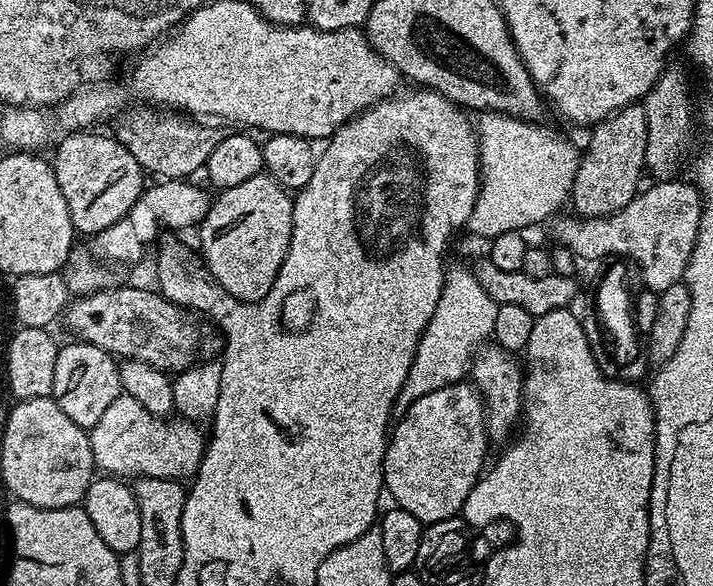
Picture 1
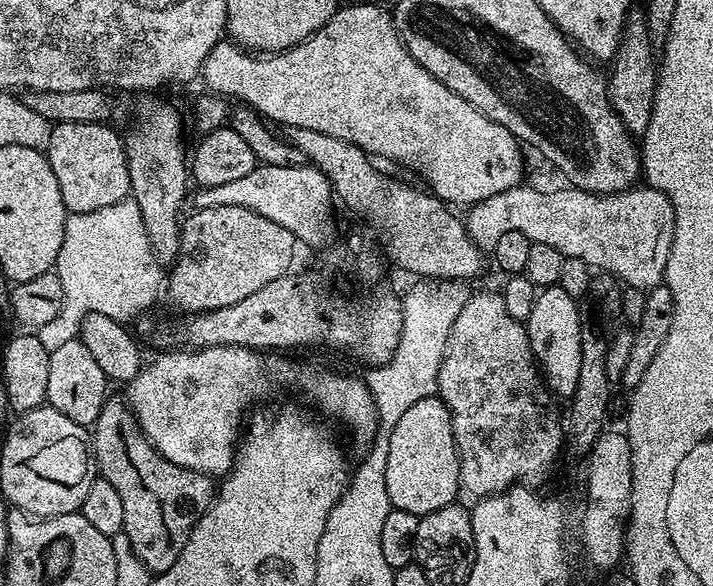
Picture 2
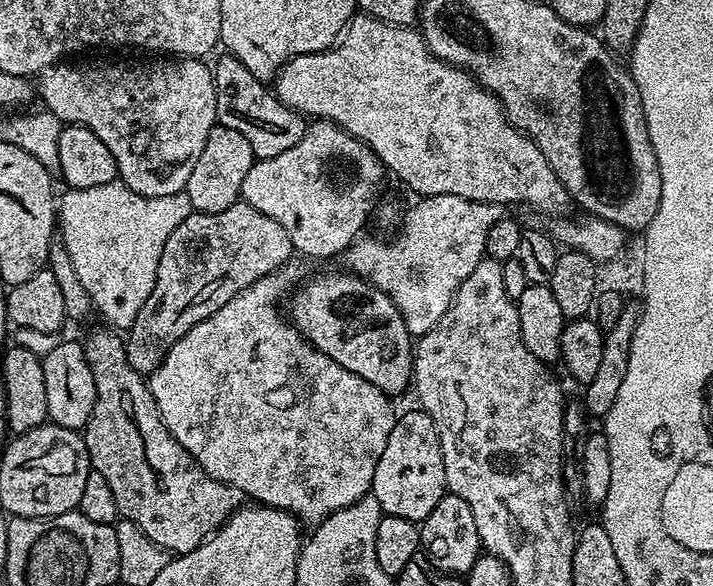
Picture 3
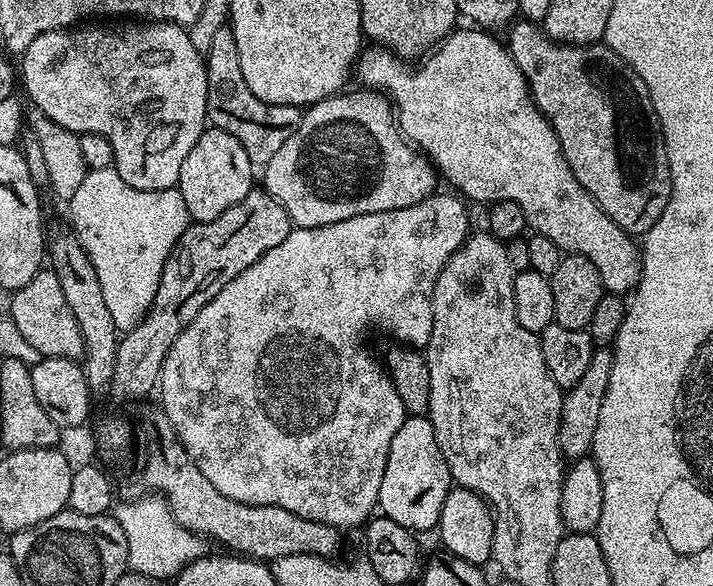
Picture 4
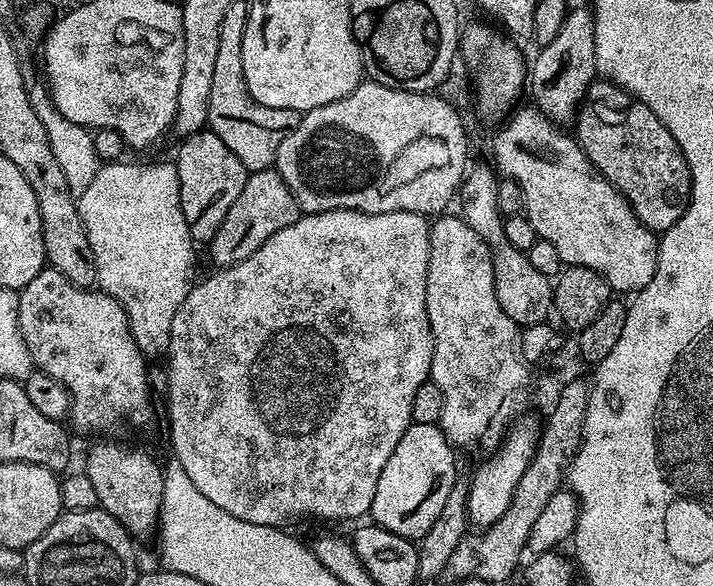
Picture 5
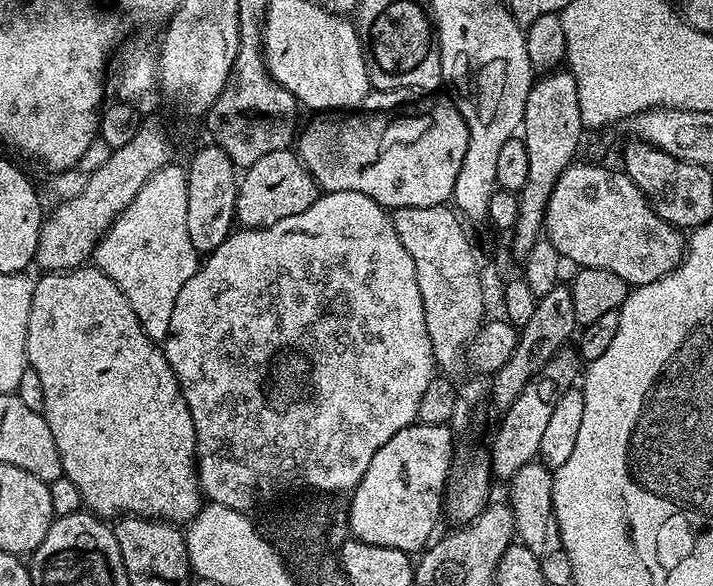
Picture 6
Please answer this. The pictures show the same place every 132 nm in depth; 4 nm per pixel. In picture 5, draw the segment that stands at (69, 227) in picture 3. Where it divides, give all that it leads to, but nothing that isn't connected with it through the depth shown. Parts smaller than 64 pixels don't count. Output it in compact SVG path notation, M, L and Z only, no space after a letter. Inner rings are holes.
M108 162L78 197L80 217L92 237L96 279L124 307L138 350L146 358L163 357L174 314L188 297L194 241L182 214L175 163Z

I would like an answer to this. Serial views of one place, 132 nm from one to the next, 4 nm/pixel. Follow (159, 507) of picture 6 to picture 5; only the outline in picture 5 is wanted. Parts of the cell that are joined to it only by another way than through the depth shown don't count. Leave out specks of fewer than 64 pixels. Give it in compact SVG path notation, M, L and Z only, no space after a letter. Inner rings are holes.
M45 266L26 286L19 289L18 318L33 365L39 371L58 378L68 391L71 427L80 432L112 434L124 423L144 424L152 412L152 396L148 393L146 357L138 350L124 313L124 307L103 290L79 288L51 266Z

